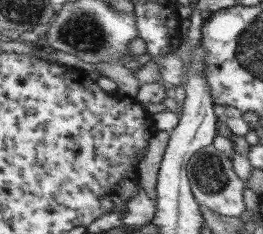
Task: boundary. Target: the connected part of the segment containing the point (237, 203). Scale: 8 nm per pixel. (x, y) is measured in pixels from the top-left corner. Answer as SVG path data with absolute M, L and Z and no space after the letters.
M210 144L200 148L188 161L186 167L188 172L188 181L196 201L208 207L220 215L226 217L245 216L246 206L244 206L243 191L246 188L244 181L236 175L233 167L233 161L228 156Z

